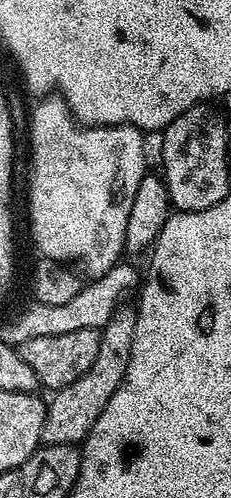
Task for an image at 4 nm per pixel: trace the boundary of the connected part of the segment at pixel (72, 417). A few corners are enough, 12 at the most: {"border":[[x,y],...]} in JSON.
{"border":[[120,306],[96,362],[46,405],[42,444],[81,445],[128,370],[137,311]]}

